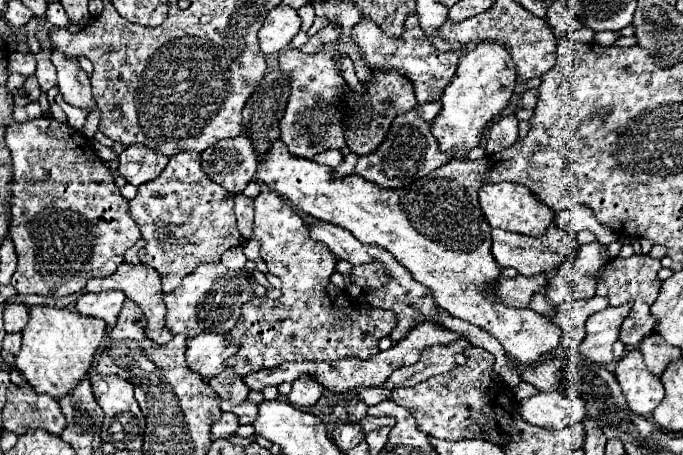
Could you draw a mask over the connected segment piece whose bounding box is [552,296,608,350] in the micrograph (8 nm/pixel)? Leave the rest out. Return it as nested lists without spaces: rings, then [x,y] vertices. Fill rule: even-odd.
[[[588,298],[588,300],[572,300],[556,308],[552,324],[562,330],[562,346],[568,350],[576,350],[584,340],[584,322],[590,314],[604,310],[608,306],[608,298]]]

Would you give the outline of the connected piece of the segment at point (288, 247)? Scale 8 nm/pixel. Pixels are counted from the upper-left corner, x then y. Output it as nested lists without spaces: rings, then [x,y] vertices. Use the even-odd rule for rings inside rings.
[[[260,192],[254,198],[256,218],[254,218],[254,234],[252,238],[260,242],[260,254],[268,264],[271,274],[282,280],[282,296],[278,300],[270,300],[268,296],[254,296],[242,306],[242,316],[238,324],[232,328],[232,340],[238,344],[238,352],[226,360],[228,366],[234,368],[238,376],[246,376],[250,372],[258,372],[262,368],[272,368],[290,360],[328,360],[336,362],[342,358],[366,358],[378,352],[380,338],[388,336],[396,326],[396,316],[390,310],[382,308],[362,308],[356,300],[348,296],[346,290],[336,288],[330,280],[336,258],[328,250],[326,244],[310,238],[310,224],[300,218],[276,192]]]

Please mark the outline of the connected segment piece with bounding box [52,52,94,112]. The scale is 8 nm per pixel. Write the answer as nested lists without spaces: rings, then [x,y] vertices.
[[[54,52],[52,62],[58,70],[58,86],[62,98],[72,106],[86,108],[90,112],[94,106],[94,98],[90,92],[90,78],[80,68],[78,60],[64,56],[62,52]]]

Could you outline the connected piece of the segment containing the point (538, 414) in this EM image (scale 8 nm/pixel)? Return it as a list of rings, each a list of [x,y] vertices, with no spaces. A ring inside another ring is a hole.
[[[538,392],[518,402],[518,412],[528,424],[536,424],[548,430],[560,430],[564,426],[584,420],[584,400],[562,396],[558,392]]]

